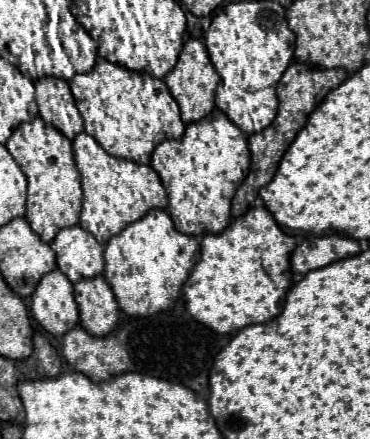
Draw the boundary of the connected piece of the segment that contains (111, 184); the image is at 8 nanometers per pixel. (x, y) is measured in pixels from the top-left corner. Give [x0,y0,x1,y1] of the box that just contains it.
[74,132,168,244]

